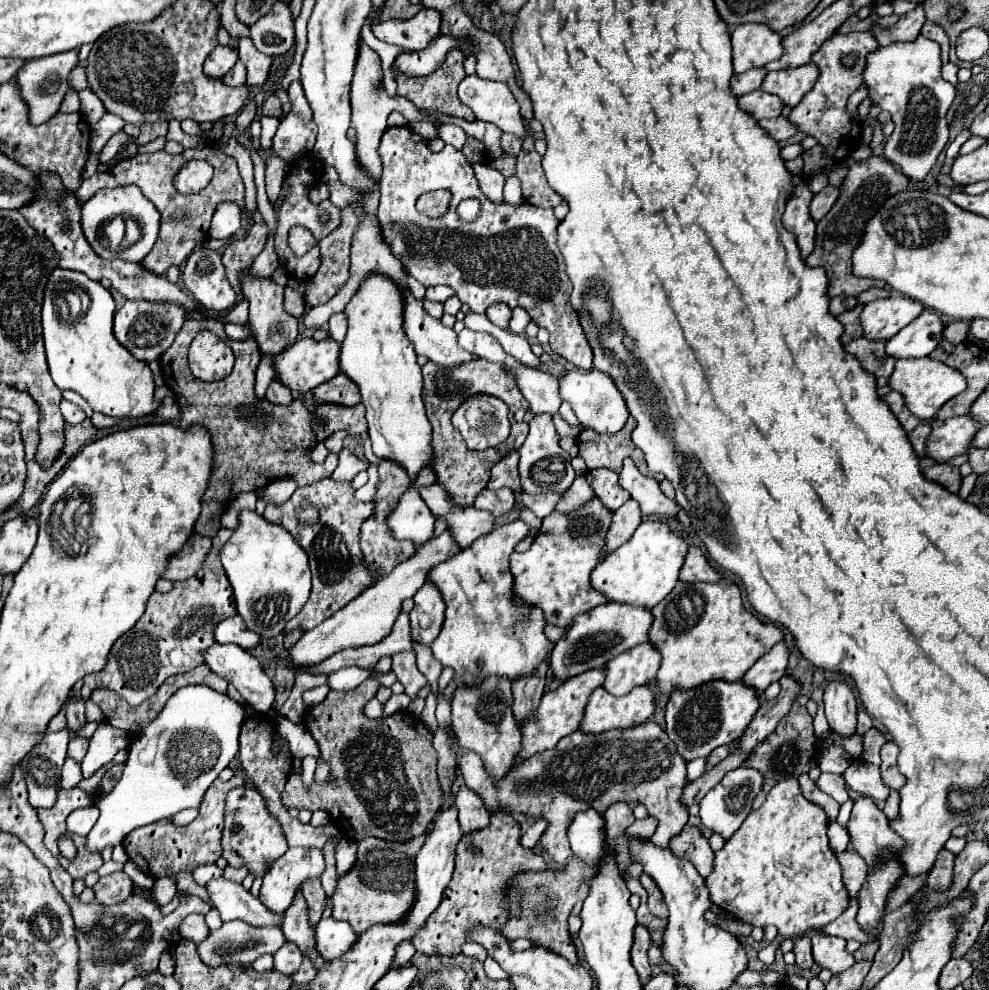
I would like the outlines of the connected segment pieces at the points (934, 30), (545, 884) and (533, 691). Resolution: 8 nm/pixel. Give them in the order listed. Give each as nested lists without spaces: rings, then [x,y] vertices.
[[[926,22],[926,24],[924,24],[924,28],[922,28],[922,34],[924,34],[926,38],[930,38],[930,40],[934,40],[934,42],[938,42],[938,44],[940,44],[940,48],[942,48],[942,64],[946,64],[946,62],[948,62],[950,40],[948,40],[948,36],[946,36],[944,28],[942,28],[942,26],[938,26],[938,24],[934,24],[934,22]]]
[[[570,858],[570,862],[558,870],[546,870],[546,872],[526,872],[516,878],[512,890],[508,892],[510,898],[510,920],[502,928],[502,936],[514,940],[514,938],[528,938],[536,946],[542,946],[558,956],[564,956],[572,964],[580,964],[576,956],[574,942],[568,932],[568,916],[576,902],[586,898],[588,886],[586,882],[594,874],[592,868],[586,868],[580,860]]]
[[[544,662],[538,668],[538,672],[512,682],[512,694],[514,694],[512,712],[514,712],[514,718],[520,726],[522,726],[522,722],[526,722],[534,716],[534,712],[540,704],[540,698],[544,694],[546,670],[548,670],[548,662]]]

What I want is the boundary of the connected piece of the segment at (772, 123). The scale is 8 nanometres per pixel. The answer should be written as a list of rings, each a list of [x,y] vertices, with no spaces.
[[[778,116],[778,118],[772,118],[772,120],[762,120],[760,124],[770,134],[774,134],[774,138],[778,138],[780,142],[792,138],[794,134],[798,134],[798,126],[794,122],[790,122],[786,116]]]

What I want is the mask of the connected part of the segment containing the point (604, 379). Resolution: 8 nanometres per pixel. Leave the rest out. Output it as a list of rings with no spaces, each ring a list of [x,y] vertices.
[[[566,370],[560,378],[560,396],[564,402],[568,402],[578,418],[578,422],[584,428],[592,428],[598,434],[616,434],[624,422],[628,420],[628,410],[624,404],[622,394],[618,392],[618,388],[614,386],[612,378],[598,372],[598,370],[590,370],[590,372],[582,372],[582,370]]]

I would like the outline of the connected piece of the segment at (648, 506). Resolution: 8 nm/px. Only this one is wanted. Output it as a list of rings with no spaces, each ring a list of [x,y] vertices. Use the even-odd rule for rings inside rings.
[[[630,458],[624,460],[624,468],[620,472],[618,482],[640,504],[640,510],[644,516],[664,514],[664,518],[668,518],[668,516],[676,516],[680,510],[680,506],[676,502],[672,502],[670,498],[666,498],[660,492],[658,482],[654,478],[648,478],[638,472],[638,468],[634,466],[634,462]]]

